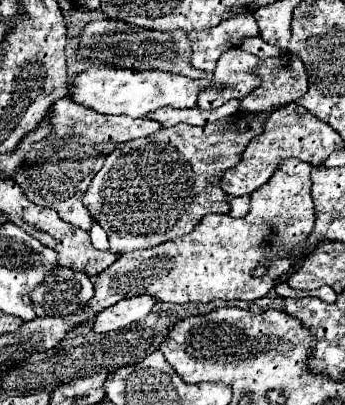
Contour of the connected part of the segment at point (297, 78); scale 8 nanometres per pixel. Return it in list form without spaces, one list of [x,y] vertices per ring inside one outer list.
[[[283,53],[279,57],[269,57],[269,59],[261,59],[259,65],[253,69],[253,73],[261,79],[261,85],[257,89],[251,91],[251,95],[247,95],[245,99],[241,99],[241,109],[243,111],[251,111],[251,113],[259,113],[259,111],[267,111],[273,105],[287,105],[293,103],[295,99],[303,97],[307,93],[307,73],[305,73],[305,65],[303,61],[293,55],[293,53]]]

